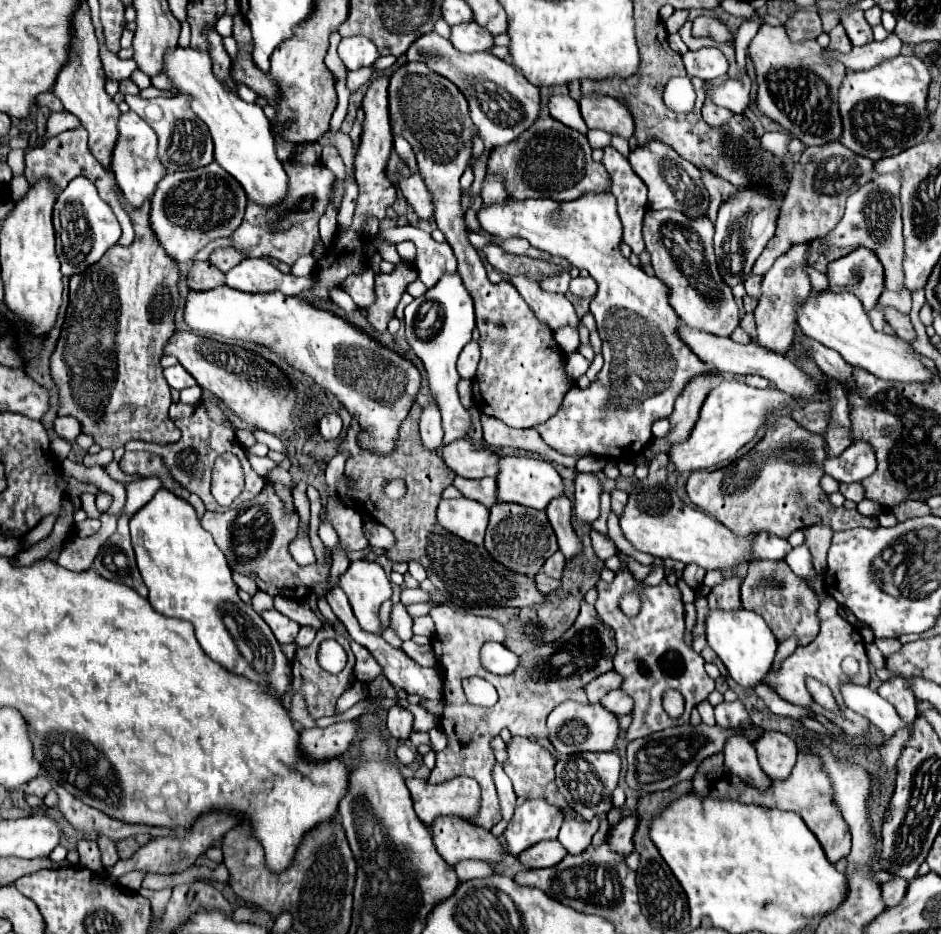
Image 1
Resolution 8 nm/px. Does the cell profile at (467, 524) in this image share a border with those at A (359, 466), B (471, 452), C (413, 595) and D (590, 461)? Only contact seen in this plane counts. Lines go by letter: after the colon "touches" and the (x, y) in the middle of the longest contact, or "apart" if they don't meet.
A: touches (449, 530)
B: apart
C: apart
D: apart

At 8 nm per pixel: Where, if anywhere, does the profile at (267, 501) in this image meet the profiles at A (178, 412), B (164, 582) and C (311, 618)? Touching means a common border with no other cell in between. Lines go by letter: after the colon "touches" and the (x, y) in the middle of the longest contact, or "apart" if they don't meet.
A: touches (239, 505)
B: touches (216, 544)
C: touches (288, 597)

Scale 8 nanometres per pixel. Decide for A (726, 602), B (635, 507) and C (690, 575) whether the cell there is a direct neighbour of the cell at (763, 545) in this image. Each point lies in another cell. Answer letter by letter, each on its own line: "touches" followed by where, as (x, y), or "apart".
A: apart
B: touches (750, 548)
C: apart

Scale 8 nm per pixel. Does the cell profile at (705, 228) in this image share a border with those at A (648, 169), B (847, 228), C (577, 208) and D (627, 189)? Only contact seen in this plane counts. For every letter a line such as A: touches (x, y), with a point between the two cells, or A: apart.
A: touches (677, 209)
B: apart
C: touches (668, 296)
D: touches (641, 229)

